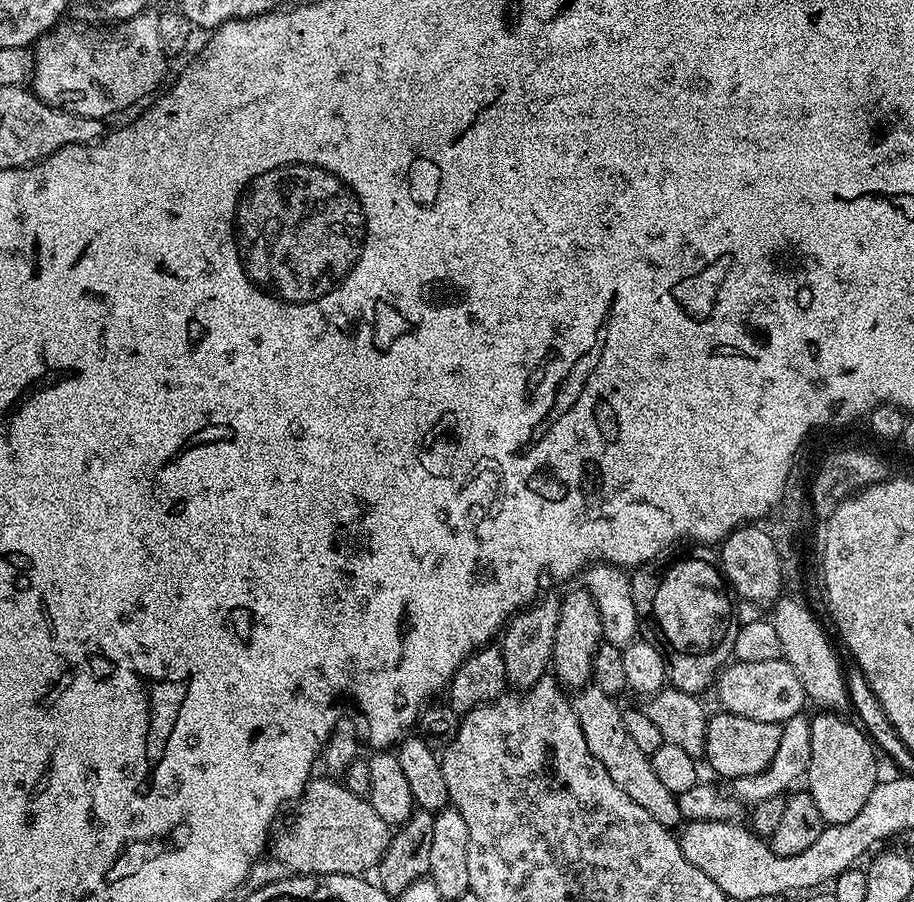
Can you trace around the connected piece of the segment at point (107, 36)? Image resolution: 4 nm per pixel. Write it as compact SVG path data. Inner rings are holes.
M155 11L140 12L136 17L109 27L109 32L99 32L99 27L92 27L89 32L57 31L43 37L34 48L30 88L37 98L52 108L104 120L115 112L134 107L143 96L151 97L161 87L159 84L164 80L164 71L170 68L170 61L162 54L162 45L158 39L158 15Z

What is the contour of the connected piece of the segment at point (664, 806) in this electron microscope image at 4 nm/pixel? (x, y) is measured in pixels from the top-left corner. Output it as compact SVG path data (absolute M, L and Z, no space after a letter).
M585 686L575 693L572 708L582 726L586 746L590 746L590 754L594 754L594 758L598 758L602 766L606 766L606 774L614 778L614 786L626 790L626 794L630 794L630 798L634 798L634 802L638 802L638 806L642 806L642 810L646 810L646 814L650 814L654 822L658 822L663 828L675 829L682 820L677 793L666 790L666 786L658 782L652 757L642 754L641 748L630 739L630 734L626 734L624 714L621 705L616 703L613 697L595 686Z

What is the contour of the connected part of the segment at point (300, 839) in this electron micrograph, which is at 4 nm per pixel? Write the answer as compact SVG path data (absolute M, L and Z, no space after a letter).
M313 778L308 781L298 803L295 805L296 817L281 830L275 833L270 844L270 852L275 859L280 860L289 873L301 876L329 876L330 874L346 874L358 876L368 874L375 869L386 854L390 839L390 826L378 818L378 810L367 800L358 798L345 788L343 783L332 778Z

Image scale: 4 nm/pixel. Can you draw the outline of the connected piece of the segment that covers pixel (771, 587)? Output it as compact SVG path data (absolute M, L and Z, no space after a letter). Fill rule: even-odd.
M751 524L736 528L721 541L718 551L721 573L739 599L741 597L765 608L778 601L784 590L781 560L774 540L770 538L765 527Z

